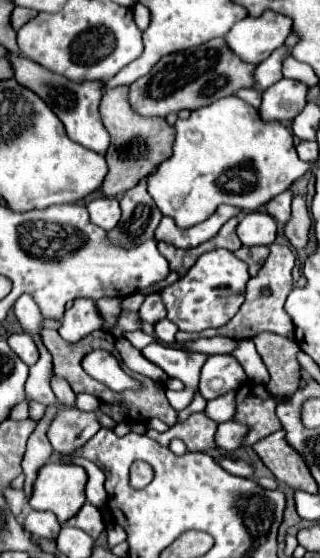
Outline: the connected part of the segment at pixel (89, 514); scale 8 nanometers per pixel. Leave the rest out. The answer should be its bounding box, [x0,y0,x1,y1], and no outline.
[64,503,104,537]

